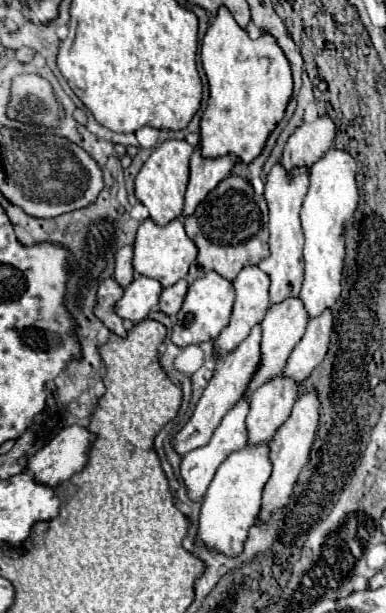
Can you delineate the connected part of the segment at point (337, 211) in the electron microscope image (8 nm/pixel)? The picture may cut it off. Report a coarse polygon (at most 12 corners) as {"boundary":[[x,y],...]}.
{"boundary":[[329,148],[303,200],[309,316],[341,292],[357,164]]}

